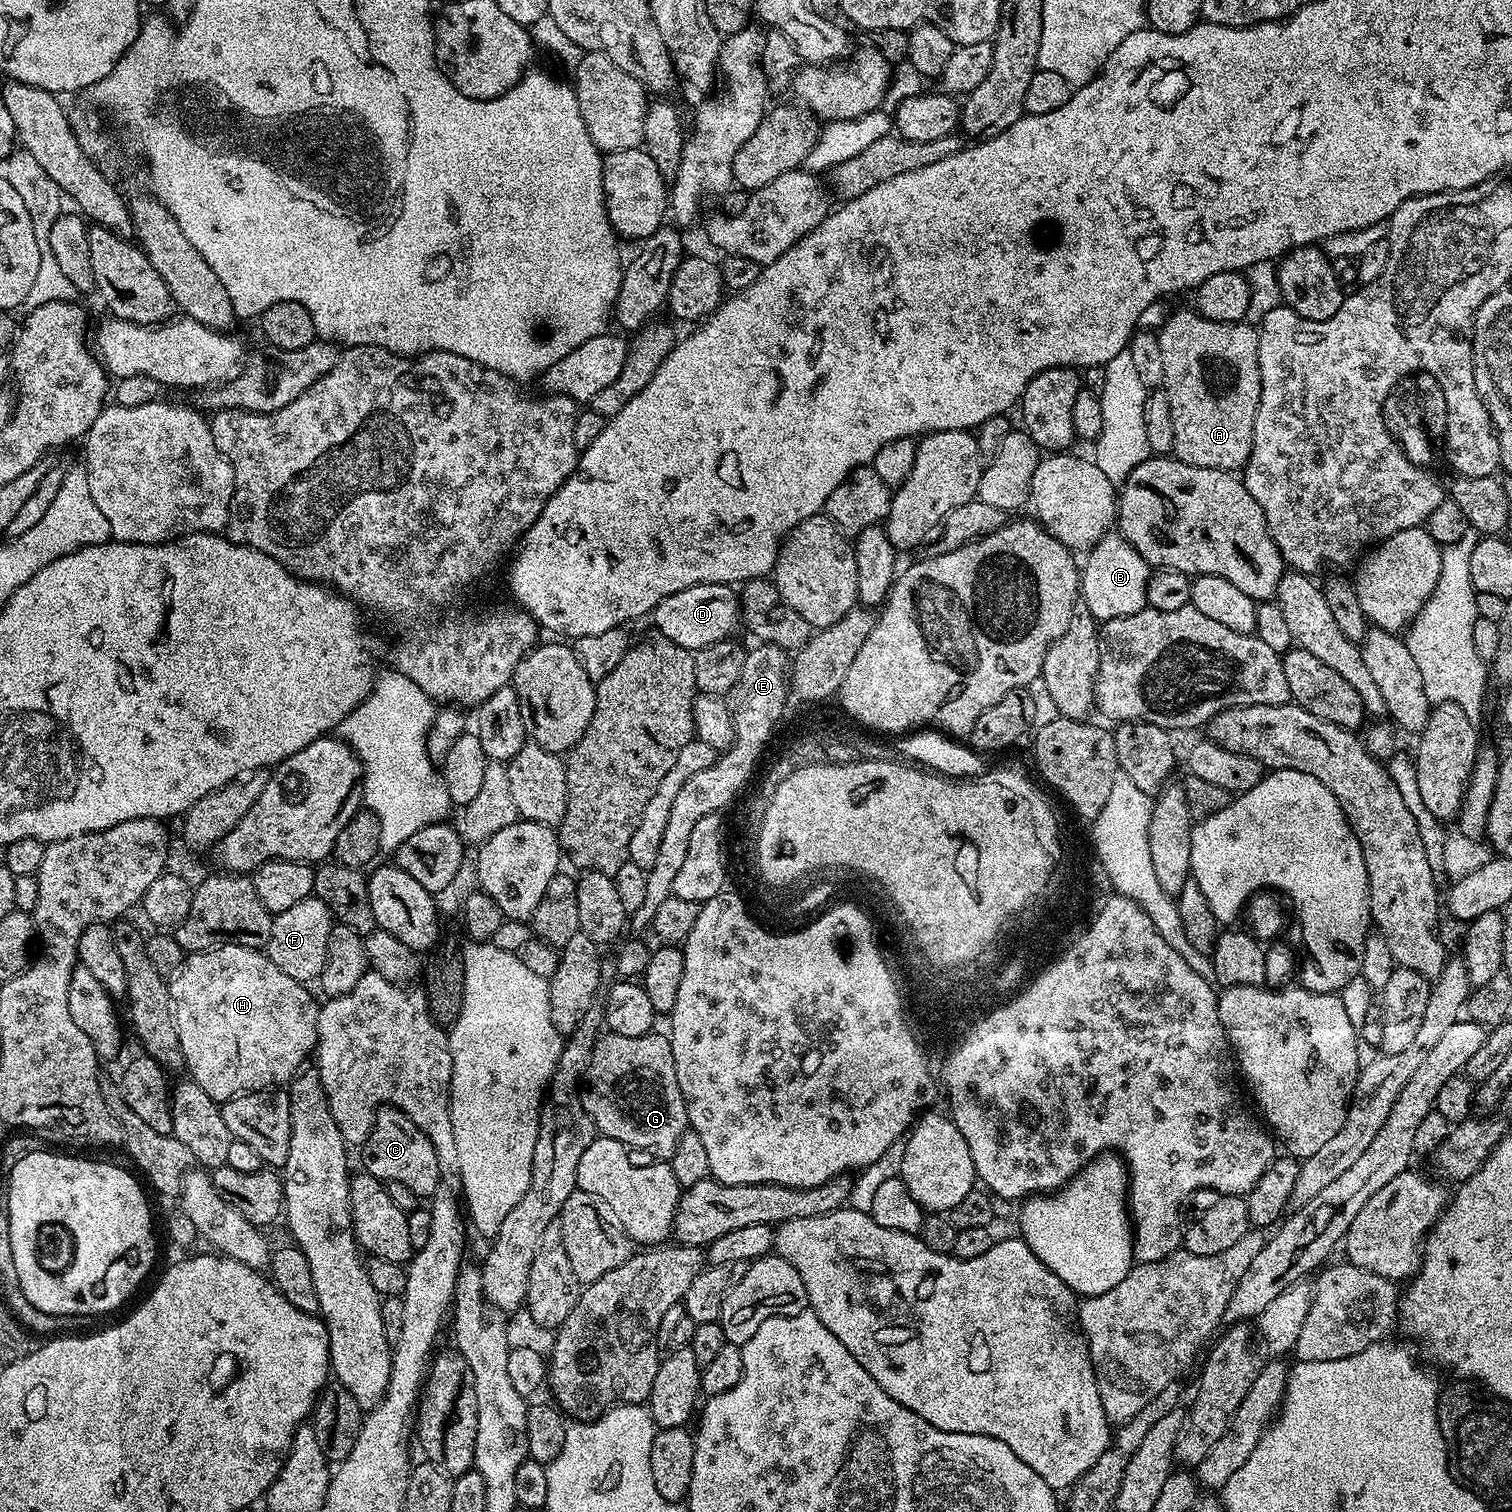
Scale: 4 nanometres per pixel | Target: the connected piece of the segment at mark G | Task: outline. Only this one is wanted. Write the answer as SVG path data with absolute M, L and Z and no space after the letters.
M653 1030L638 1038L626 1038L605 1031L592 1051L582 1095L599 1135L614 1138L632 1150L657 1148L671 1154L689 1122L674 1070L672 1041L658 1033Z

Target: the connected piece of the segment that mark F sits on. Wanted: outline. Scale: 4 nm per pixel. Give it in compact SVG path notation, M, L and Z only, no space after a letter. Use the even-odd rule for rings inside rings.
M315 894L307 896L302 902L294 902L294 906L273 915L272 925L268 927L266 954L282 974L290 974L290 978L301 982L315 981L324 965L333 927L332 911Z

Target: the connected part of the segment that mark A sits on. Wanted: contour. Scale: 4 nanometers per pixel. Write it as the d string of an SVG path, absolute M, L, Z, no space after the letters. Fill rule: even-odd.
M1173 311L1168 319L1159 325L1158 328L1160 345L1162 346L1162 370L1164 371L1162 390L1168 395L1170 418L1174 418L1174 446L1172 447L1172 452L1175 459L1186 462L1190 466L1240 470L1243 469L1250 458L1250 450L1254 442L1254 418L1258 414L1258 406L1260 405L1260 367L1258 366L1258 342L1260 341L1260 334L1251 323L1241 322L1231 324L1230 322L1214 322L1210 318L1200 315L1199 311L1191 311Z

